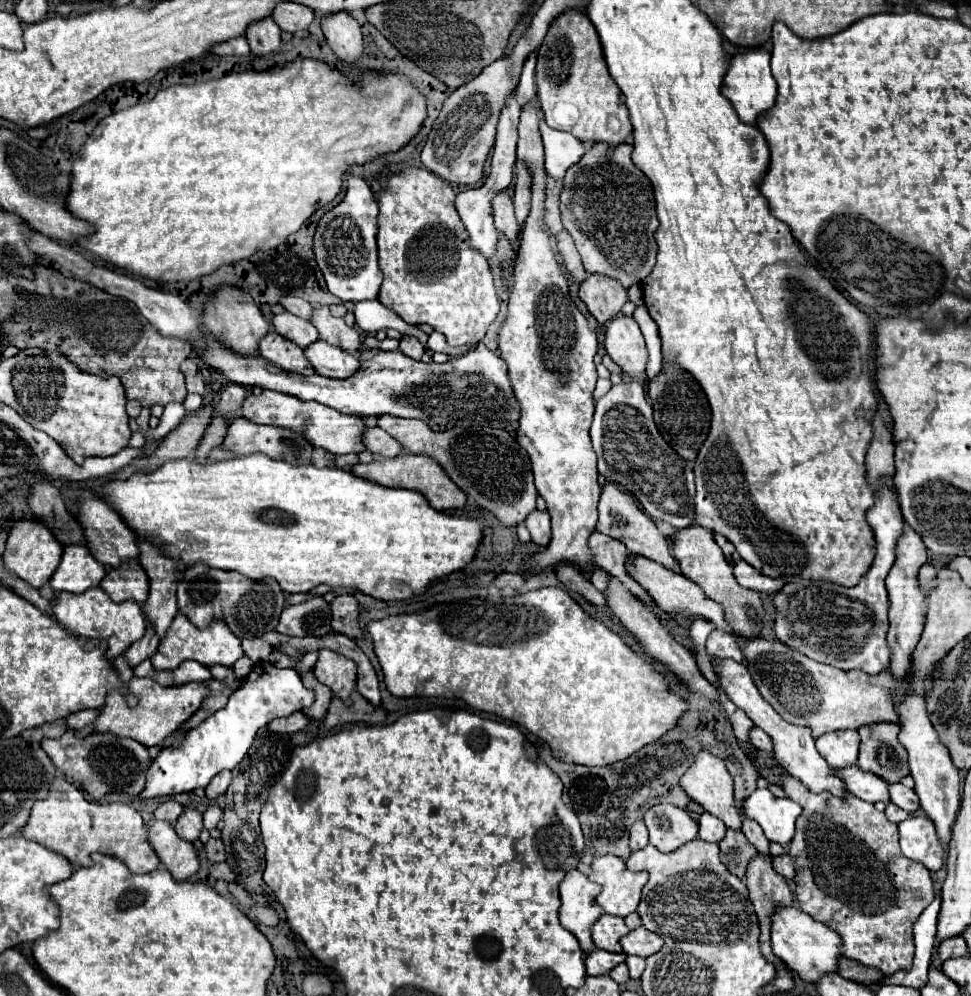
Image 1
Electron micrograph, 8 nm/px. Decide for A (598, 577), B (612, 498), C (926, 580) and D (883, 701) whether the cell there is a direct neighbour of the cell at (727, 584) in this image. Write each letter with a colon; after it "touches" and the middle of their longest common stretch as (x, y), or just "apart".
A: apart
B: touches (674, 556)
C: apart
D: touches (749, 638)

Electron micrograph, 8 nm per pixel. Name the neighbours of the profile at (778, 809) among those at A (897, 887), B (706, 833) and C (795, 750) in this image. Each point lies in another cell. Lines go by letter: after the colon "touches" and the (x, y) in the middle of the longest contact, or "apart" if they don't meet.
A: touches (796, 819)
B: apart
C: apart

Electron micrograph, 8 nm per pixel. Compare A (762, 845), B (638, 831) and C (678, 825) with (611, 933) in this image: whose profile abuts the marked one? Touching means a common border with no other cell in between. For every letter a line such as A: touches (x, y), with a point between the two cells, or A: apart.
A: apart
B: apart
C: apart

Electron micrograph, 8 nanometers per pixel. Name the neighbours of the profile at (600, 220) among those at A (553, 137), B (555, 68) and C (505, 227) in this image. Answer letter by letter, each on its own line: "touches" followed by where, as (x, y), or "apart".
A: touches (573, 164)
B: touches (609, 144)
C: apart

